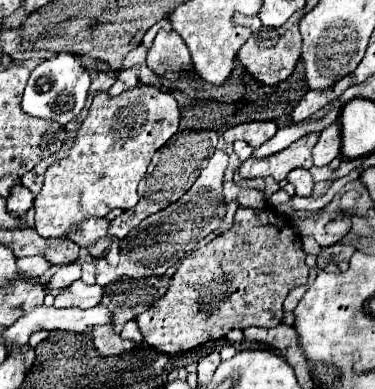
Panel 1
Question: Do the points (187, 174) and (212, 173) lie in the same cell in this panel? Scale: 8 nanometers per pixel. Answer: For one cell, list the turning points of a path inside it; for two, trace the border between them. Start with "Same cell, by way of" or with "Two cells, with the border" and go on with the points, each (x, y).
Two cells, with the border (151, 215), (166, 208), (169, 204), (177, 202), (185, 192), (188, 192), (199, 177), (201, 170), (207, 166), (211, 156), (218, 149)

